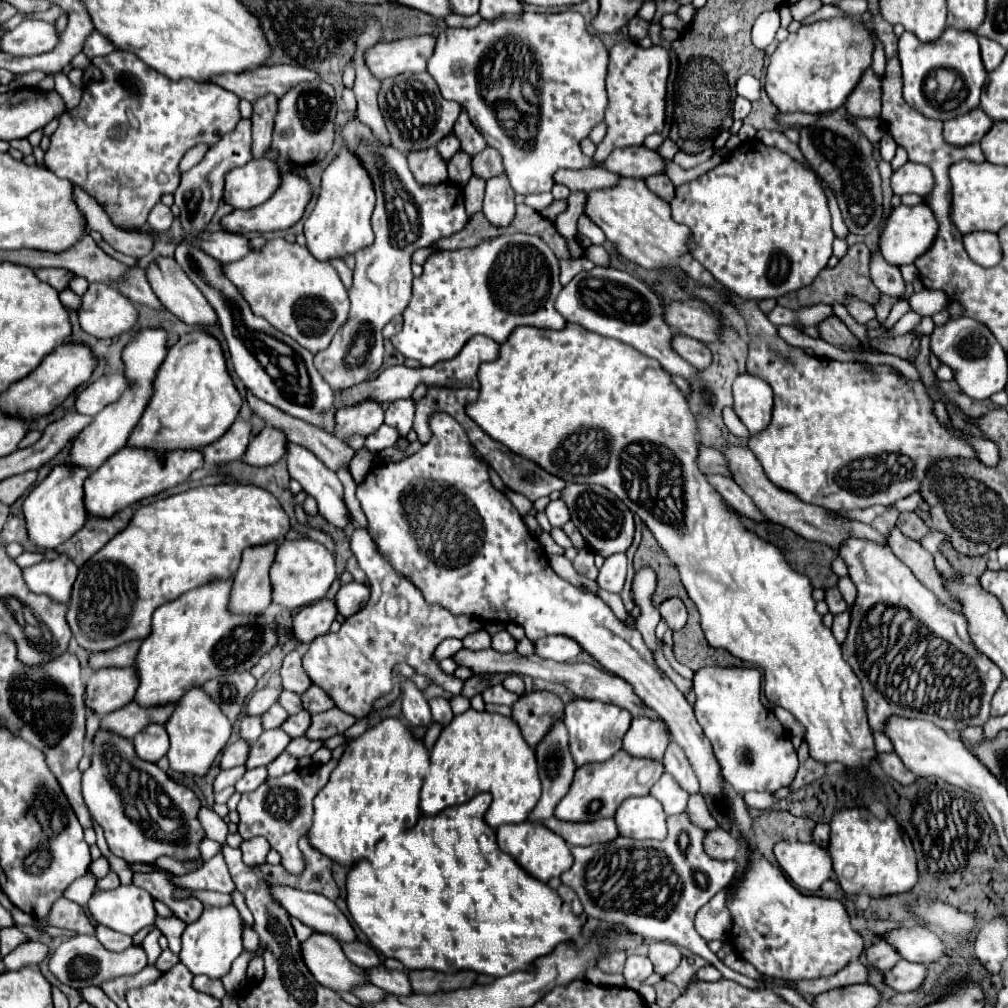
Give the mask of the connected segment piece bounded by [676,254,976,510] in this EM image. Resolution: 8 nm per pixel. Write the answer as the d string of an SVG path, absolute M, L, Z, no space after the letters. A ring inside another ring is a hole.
M682 254L676 264L698 282L720 288L724 294L728 294L734 308L740 310L750 338L748 374L766 380L774 390L772 422L764 432L752 434L748 438L748 448L754 452L766 476L778 488L798 496L806 504L814 504L824 510L854 510L874 504L890 506L900 498L920 490L920 484L926 478L926 468L930 468L936 458L976 458L976 452L964 440L956 440L944 426L940 426L932 414L932 400L922 382L896 376L894 368L890 366L868 366L860 362L836 362L808 356L802 348L794 348L778 336L777 329L758 308L758 302L740 300L736 294L728 292L690 254Z

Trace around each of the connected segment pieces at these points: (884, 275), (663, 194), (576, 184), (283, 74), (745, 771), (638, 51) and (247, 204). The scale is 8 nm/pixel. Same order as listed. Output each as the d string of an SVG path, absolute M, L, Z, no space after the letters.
M878 246L872 252L870 260L870 280L882 294L888 294L892 298L898 298L904 292L904 280L900 276L900 268L888 264L880 254Z
M666 174L650 176L650 178L646 178L646 184L652 188L654 194L658 194L666 202L670 202L674 198L674 186L672 186L672 182L670 182L670 178Z
M588 168L588 170L558 170L554 174L556 184L564 184L570 192L590 190L590 188L610 188L618 180L618 174L608 172L604 168Z
M258 66L250 68L250 72L240 72L238 76L218 76L214 84L234 92L238 98L254 102L268 92L280 98L298 82L314 78L318 78L314 72L296 66Z
M712 666L712 668L702 668L694 674L694 692L696 692L696 720L698 724L702 726L706 738L710 740L712 748L714 748L714 754L722 766L722 776L726 778L728 784L732 784L732 788L740 794L744 792L750 792L750 790L756 790L756 792L776 792L780 788L786 788L794 782L794 776L796 776L796 770L798 770L798 758L796 758L796 750L790 742L790 734L784 730L784 726L778 722L778 718L766 710L760 702L760 684L762 684L762 674L756 670L756 668L718 668L718 666Z
M632 38L616 42L608 50L608 108L604 122L608 126L604 140L598 144L594 162L604 162L604 158L614 148L640 146L646 136L662 132L666 120L666 80L670 74L670 52L664 46L652 44L650 48L638 46Z
M250 160L246 166L226 174L222 200L232 208L250 210L266 202L280 184L280 172L274 160Z

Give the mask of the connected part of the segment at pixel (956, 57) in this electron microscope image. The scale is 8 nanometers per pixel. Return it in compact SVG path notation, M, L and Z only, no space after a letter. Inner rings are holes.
M946 28L942 36L934 42L920 42L912 32L904 32L898 42L898 58L902 62L902 78L904 78L904 100L918 112L922 112L928 118L936 120L950 120L960 114L966 114L980 104L982 86L986 82L988 72L984 70L982 58L980 58L980 46L974 32L954 32L954 28ZM936 70L950 70L956 74L956 80L952 84L952 90L948 92L948 98L938 100L936 96L928 94L924 90L924 80L930 72Z

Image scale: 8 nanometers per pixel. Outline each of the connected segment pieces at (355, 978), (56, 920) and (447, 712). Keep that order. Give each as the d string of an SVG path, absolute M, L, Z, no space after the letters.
M314 932L308 940L300 942L302 960L312 976L332 990L350 990L366 982L362 968L354 966L342 952L338 940L332 936Z
M60 898L54 902L54 906L50 908L48 916L44 920L36 920L38 930L42 930L44 926L60 926L66 930L74 930L78 934L96 934L90 918L86 916L86 912L82 910L82 906Z
M432 698L428 704L430 704L430 708L432 708L432 718L434 718L438 724L442 724L442 728L452 722L454 714L452 714L452 710L450 710L448 700L444 700L444 698Z

